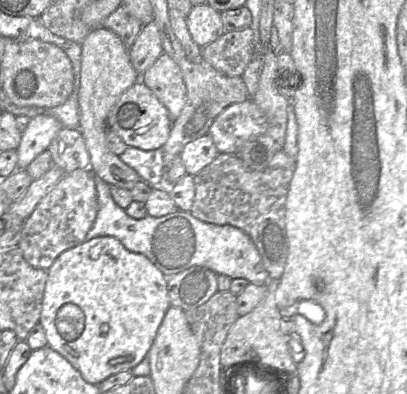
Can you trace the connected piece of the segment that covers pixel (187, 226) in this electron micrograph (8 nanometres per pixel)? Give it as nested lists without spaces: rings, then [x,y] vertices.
[[[96,175],[94,179],[98,212],[85,241],[97,237],[114,237],[129,251],[145,255],[166,278],[190,267],[200,266],[217,275],[227,275],[232,279],[244,278],[254,284],[267,284],[270,280],[258,249],[244,231],[233,226],[204,223],[190,212],[180,210],[161,217],[148,215],[144,219],[135,220],[115,203],[110,185]]]

